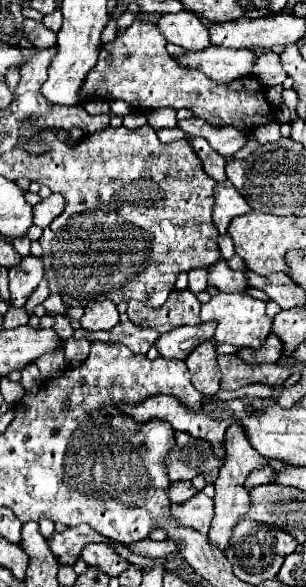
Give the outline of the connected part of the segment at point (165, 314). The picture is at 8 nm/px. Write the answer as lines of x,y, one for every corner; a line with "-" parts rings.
174,289
167,301
159,308
141,305
141,301
129,301
127,315
131,323
139,327
149,327
159,333
169,333
181,325
199,325
201,303
189,289

